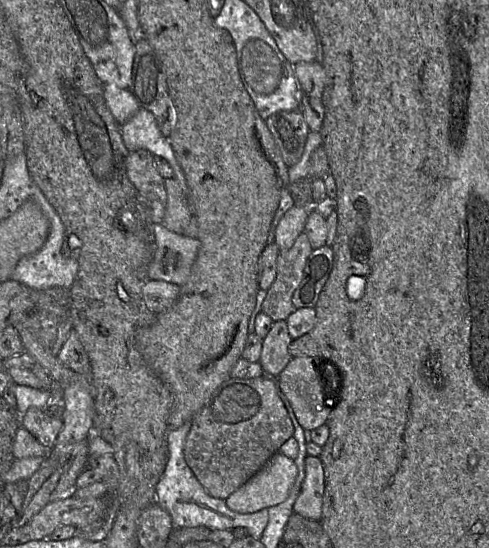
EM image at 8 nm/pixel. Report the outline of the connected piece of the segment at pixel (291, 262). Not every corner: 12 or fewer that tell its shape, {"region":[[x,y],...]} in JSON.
{"region":[[304,232],[280,250],[261,310],[273,322],[296,310],[292,296],[312,250]]}

